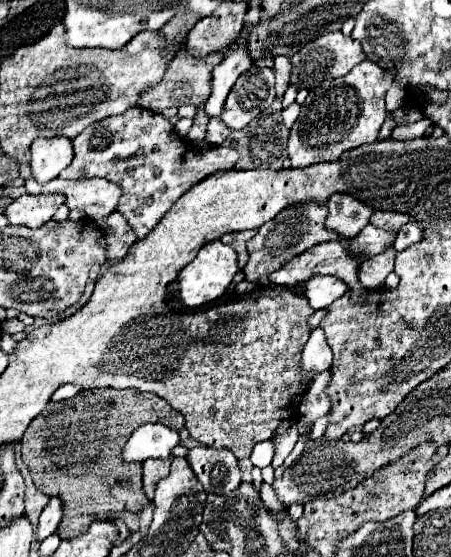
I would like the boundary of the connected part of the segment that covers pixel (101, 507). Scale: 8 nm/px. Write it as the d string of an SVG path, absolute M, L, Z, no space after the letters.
M95 389L81 391L73 399L61 403L49 401L43 413L29 423L21 439L21 449L31 449L31 479L35 487L39 491L45 491L49 497L59 497L65 501L63 519L57 529L57 535L61 539L73 539L77 535L83 535L93 521L109 521L111 513L139 513L141 509L149 507L151 501L147 501L147 495L143 491L141 465L127 465L123 463L123 459L119 459L123 443L131 437L131 433L137 427L145 423L161 423L175 431L181 431L185 427L183 415L177 413L165 399L153 393L141 393L137 389Z

